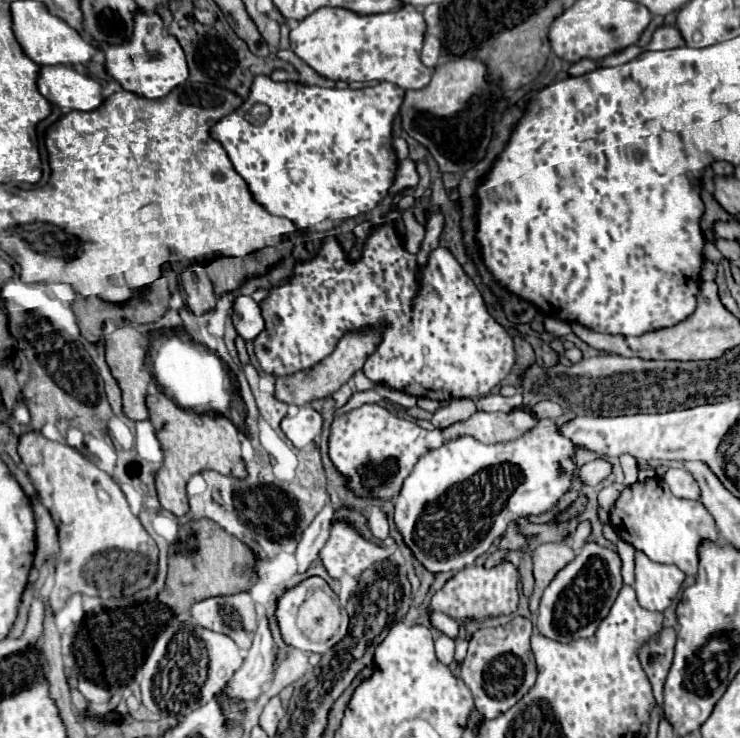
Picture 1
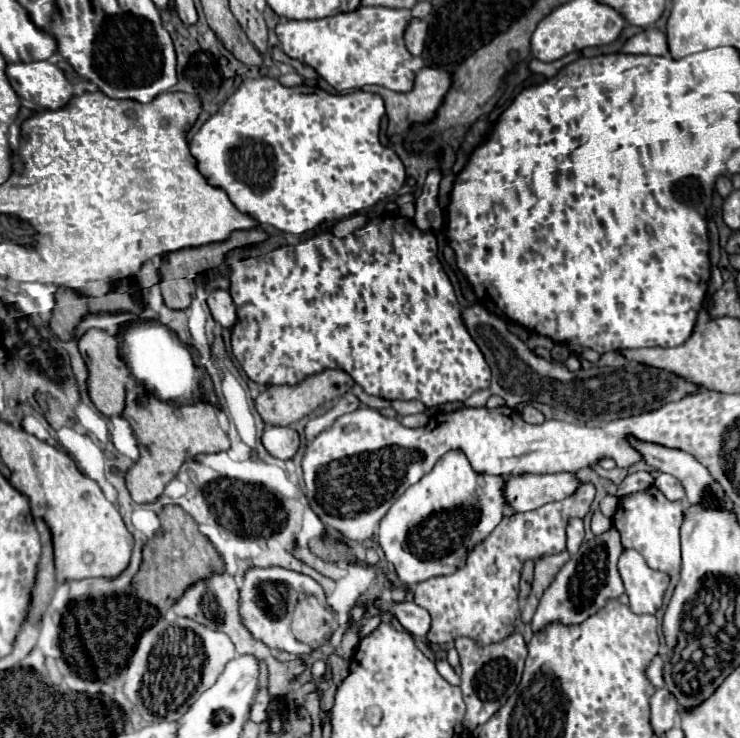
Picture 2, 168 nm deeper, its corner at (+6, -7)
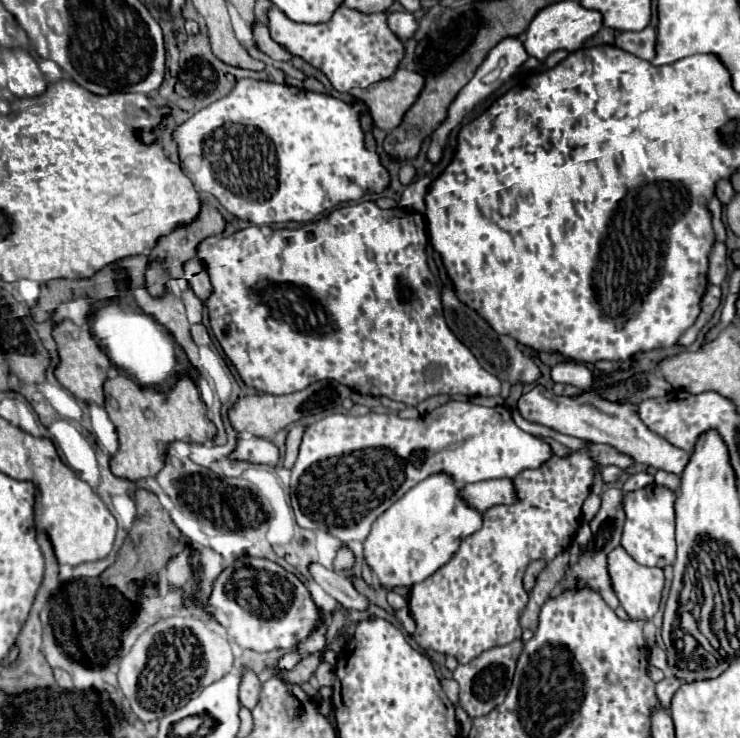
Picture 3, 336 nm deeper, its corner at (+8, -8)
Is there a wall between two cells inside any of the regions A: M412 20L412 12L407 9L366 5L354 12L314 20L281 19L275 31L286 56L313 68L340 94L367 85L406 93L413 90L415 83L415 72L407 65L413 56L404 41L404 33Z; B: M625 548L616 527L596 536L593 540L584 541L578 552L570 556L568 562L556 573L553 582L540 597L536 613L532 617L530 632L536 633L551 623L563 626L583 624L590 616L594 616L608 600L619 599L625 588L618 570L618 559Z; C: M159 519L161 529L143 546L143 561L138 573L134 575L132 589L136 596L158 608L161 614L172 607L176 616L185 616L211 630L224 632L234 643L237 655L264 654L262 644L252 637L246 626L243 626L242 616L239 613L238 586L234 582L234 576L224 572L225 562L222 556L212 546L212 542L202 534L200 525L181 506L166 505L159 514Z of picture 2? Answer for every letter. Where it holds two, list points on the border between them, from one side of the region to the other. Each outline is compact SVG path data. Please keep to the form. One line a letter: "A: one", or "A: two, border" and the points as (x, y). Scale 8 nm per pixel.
A: one
B: one
C: two, border (223, 573), (212, 574), (195, 582), (173, 606)

